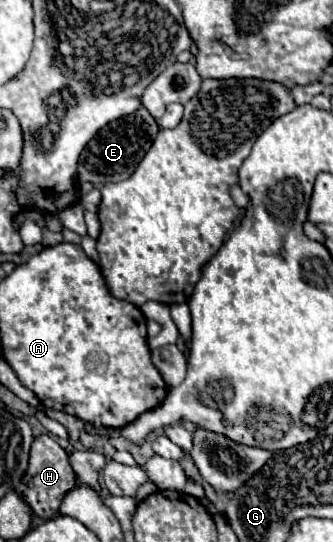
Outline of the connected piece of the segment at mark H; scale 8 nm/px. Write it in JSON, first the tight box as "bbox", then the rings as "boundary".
{"bbox":[17,435,75,519],"boundary":[[[41,435],[33,441],[31,447],[31,459],[29,459],[29,469],[25,473],[25,479],[21,479],[17,491],[23,493],[25,501],[29,503],[29,507],[33,509],[33,513],[41,519],[49,519],[53,515],[57,515],[61,499],[65,495],[65,491],[69,487],[73,487],[75,481],[75,473],[67,461],[67,453],[47,435]]]}

